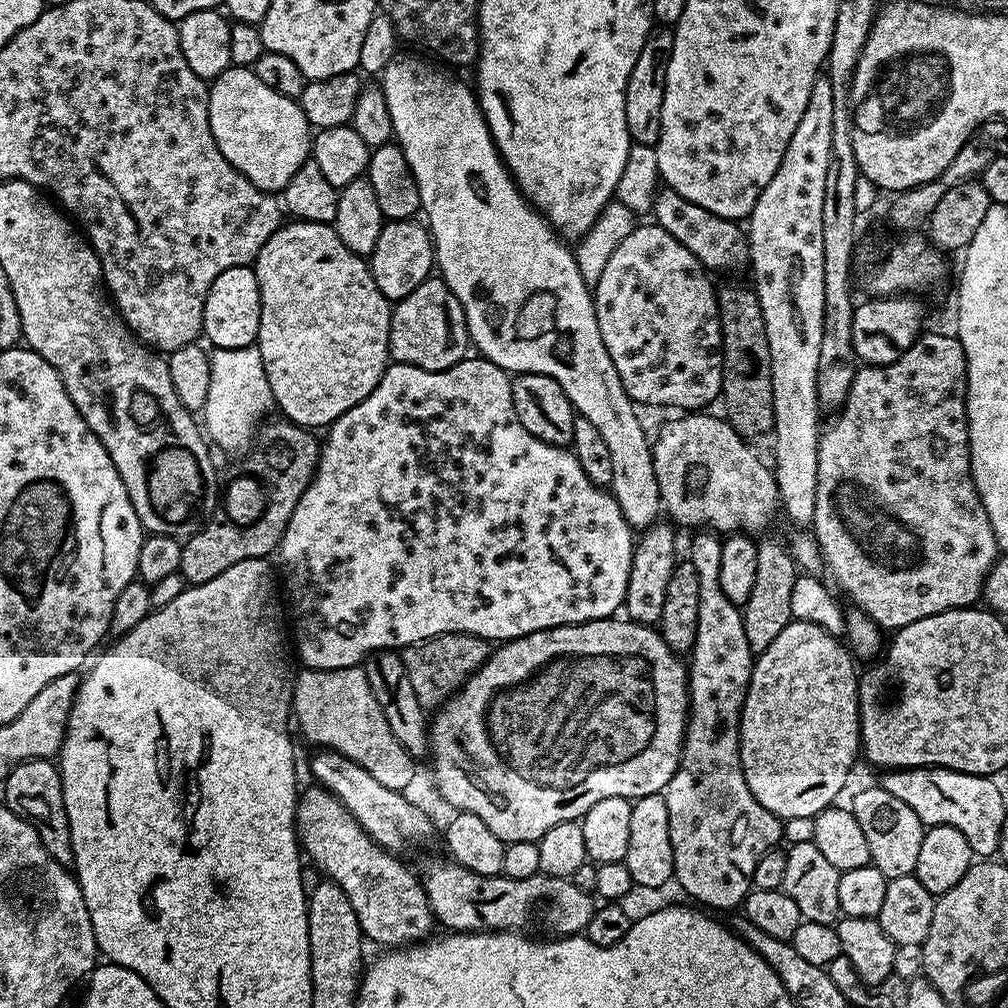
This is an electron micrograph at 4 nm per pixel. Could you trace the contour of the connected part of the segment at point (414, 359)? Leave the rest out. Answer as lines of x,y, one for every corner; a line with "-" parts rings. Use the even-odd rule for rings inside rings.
429,278
406,294
406,298
395,301
390,322
390,342
388,343
388,355
395,363
418,366
422,370
441,372
450,366
454,366
459,360
465,359
470,352
468,327
466,326
466,314
454,298
454,294
446,287
444,281
439,278

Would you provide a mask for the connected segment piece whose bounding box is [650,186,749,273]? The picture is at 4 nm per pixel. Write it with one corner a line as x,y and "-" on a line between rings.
664,186
656,193
650,209
655,223
661,224
698,262
702,262
705,268
713,273
724,272
727,268
740,268
749,263
748,258
748,233
735,220
727,220
716,216
710,210
682,198
674,189

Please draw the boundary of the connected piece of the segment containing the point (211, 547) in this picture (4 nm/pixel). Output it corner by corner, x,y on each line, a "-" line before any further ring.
283,422
284,424
265,423
261,427
255,441
256,452
249,451
236,464
228,485
223,485
222,495
219,497
216,509
212,511
212,517
200,531
187,537
183,541
182,562
180,563
180,575
189,585
210,582
210,578
218,578
222,570
230,570
243,560
259,560
268,558
279,549
280,540
284,536
286,526
302,498
302,494
310,486
310,482
316,473
316,467
320,461
319,439
315,440
309,429
301,428
299,424

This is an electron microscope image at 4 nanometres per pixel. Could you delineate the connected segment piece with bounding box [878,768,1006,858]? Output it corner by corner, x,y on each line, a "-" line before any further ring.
893,768
885,771
879,787
894,798
906,802
926,826
954,826
962,830
962,838
970,842
973,853
980,858
992,858
999,853
1004,812
1004,796
990,776
975,776
955,772
952,768

